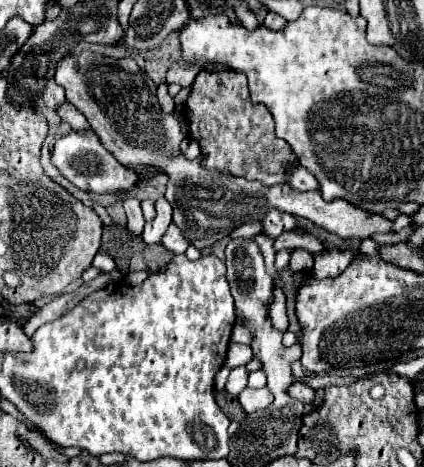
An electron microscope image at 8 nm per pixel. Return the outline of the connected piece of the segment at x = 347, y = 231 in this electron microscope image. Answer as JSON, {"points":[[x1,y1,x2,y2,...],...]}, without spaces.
{"points":[[80,51,74,55,66,55,60,59,60,65,56,67,56,83,64,87,66,91,66,101,72,103,92,125,92,129,96,131,96,135,100,137,102,145,112,151,112,155,126,167,136,169,138,173,142,173,140,169,144,165,154,165,160,167,164,173,170,175,170,183,168,183,168,195,166,199,170,201,174,213,172,213,172,221,176,223,176,227,184,229,184,237,188,239,188,229,196,229,196,247,200,251,212,247,216,241,228,237,236,225,246,225,252,221,260,221,268,209,282,209,288,211,292,215,298,217,306,217,310,219,314,225,336,233,342,239,368,239,374,233,392,233,392,223,382,217,382,215,372,215,366,213,354,205,350,205,344,199,332,199,332,201,324,201,320,191,294,191,290,185,286,183,276,183,276,185,262,185,260,181,248,181,244,177,234,177,230,173,218,173,218,171,208,171,204,167,200,167,200,157,194,161,188,161,182,153,180,153,180,143,184,139,184,135,178,135,178,129,182,129,182,121,178,115,164,115,160,113,160,105,156,99,156,85,154,81,136,65,134,59,112,59,94,51]]}

